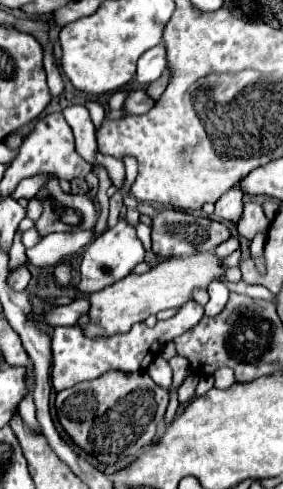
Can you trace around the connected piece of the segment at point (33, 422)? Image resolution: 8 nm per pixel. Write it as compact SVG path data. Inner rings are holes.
M29 391L29 397L25 397L25 401L21 401L19 415L21 415L23 423L25 423L31 431L39 433L39 423L37 423L37 417L35 417L35 403L33 403L33 399L31 399L31 391Z

